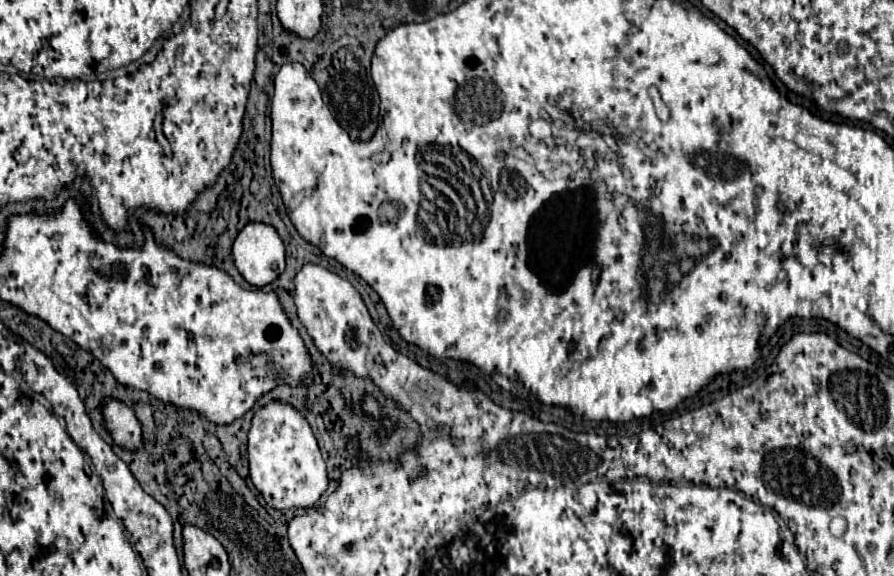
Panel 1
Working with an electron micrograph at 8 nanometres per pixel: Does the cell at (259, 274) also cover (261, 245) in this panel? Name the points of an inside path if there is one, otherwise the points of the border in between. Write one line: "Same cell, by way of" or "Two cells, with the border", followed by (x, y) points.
Same cell, by way of (259, 260)

